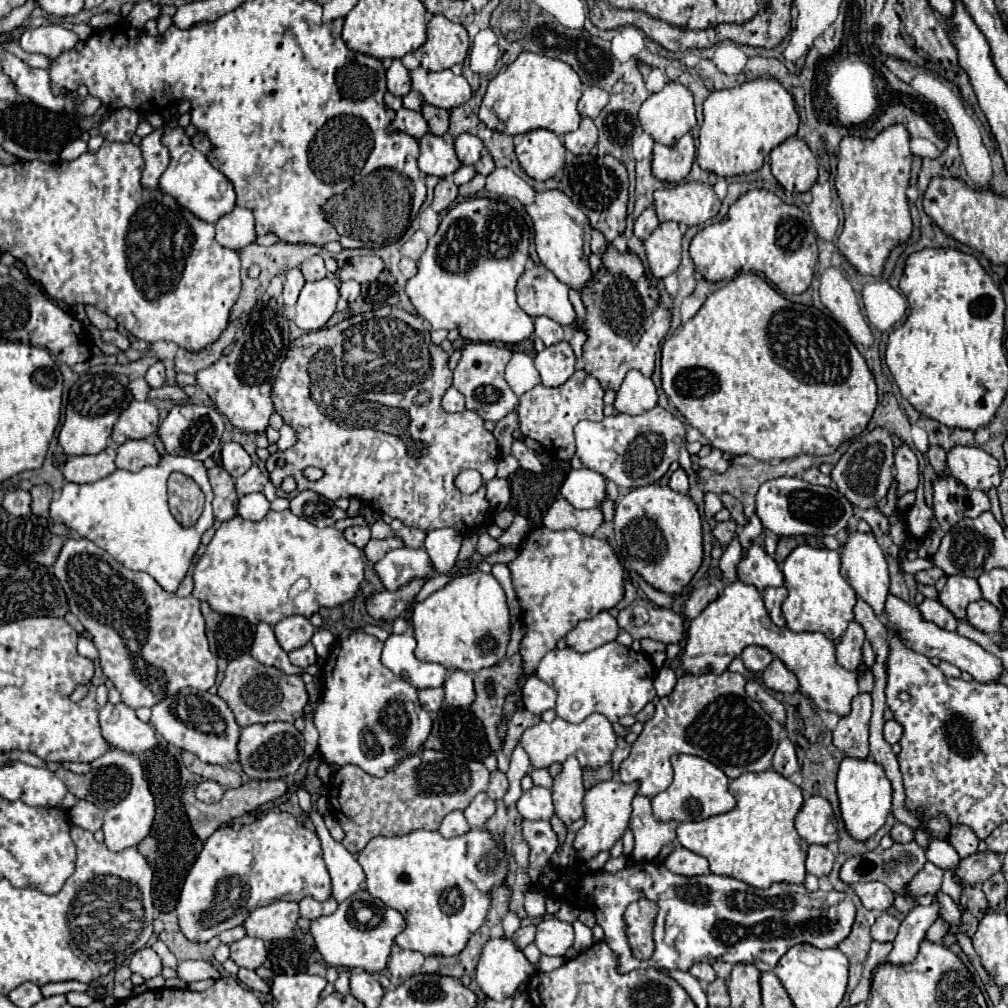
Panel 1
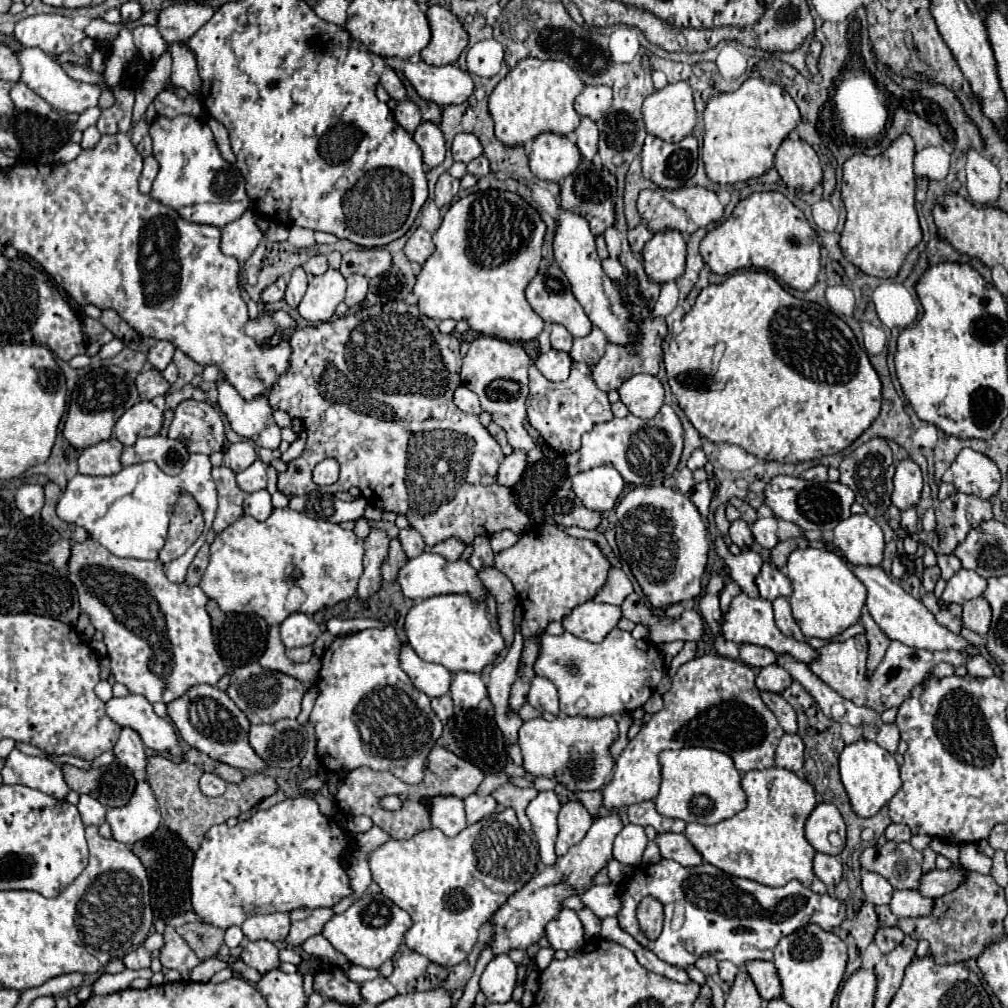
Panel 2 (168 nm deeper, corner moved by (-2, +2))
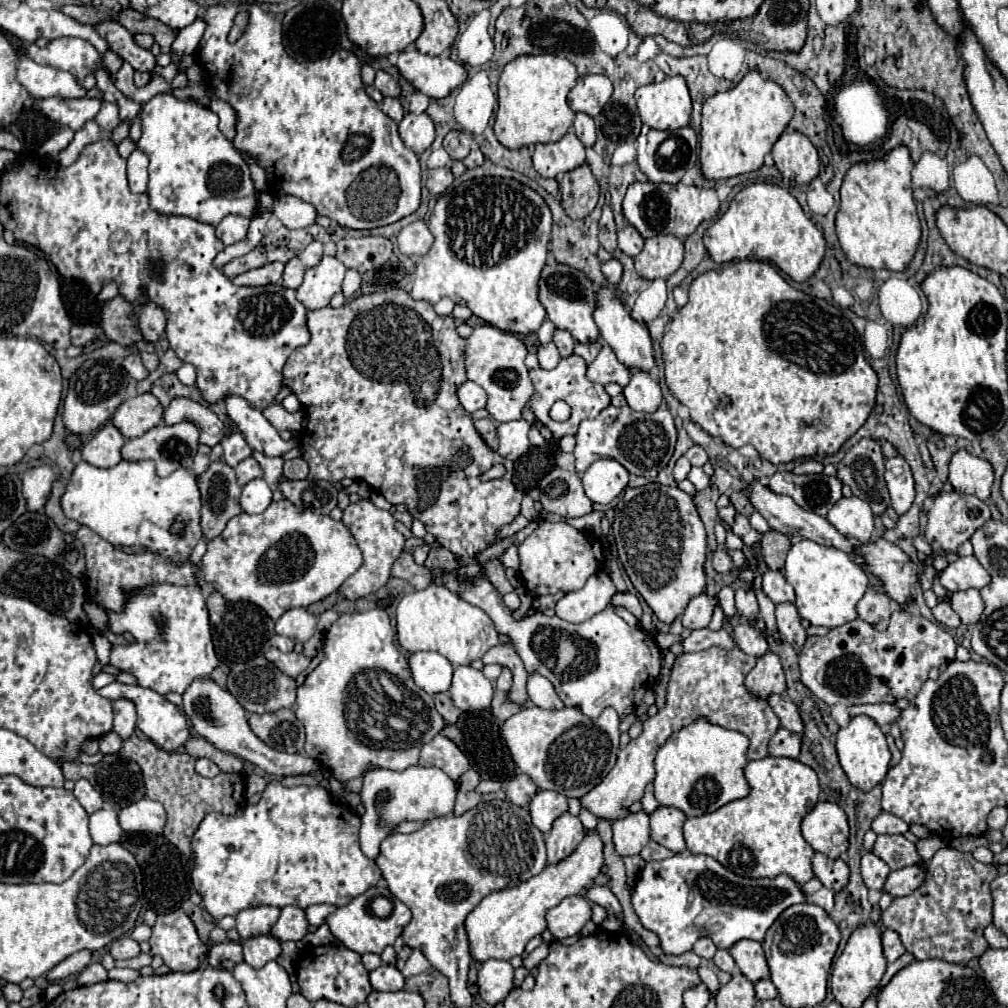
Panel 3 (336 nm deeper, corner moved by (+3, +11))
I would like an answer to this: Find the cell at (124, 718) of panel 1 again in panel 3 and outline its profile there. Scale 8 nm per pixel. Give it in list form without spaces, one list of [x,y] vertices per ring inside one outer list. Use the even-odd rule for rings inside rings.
[[[113,682],[105,688],[99,688],[97,690],[99,696],[103,698],[109,698],[109,700],[117,700],[117,698],[129,698],[135,702],[137,706],[137,728],[149,738],[153,740],[157,746],[161,746],[163,750],[177,750],[181,748],[189,736],[191,736],[191,726],[189,726],[189,720],[185,718],[183,710],[175,704],[171,704],[165,696],[149,690],[149,688],[143,688],[143,686],[125,686],[125,684],[119,684],[119,682]]]

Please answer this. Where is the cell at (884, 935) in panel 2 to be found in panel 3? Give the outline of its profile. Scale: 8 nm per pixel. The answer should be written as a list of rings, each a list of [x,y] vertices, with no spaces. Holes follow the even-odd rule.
[[[885,930],[883,932],[883,952],[887,962],[895,962],[901,954],[905,954],[905,948],[899,940],[899,936],[893,930]]]

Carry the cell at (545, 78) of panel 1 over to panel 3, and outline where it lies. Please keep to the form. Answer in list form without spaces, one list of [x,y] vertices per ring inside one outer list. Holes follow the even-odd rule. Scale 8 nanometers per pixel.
[[[541,54],[541,56],[519,56],[511,60],[499,78],[499,110],[495,114],[495,136],[505,148],[523,148],[523,146],[535,146],[535,144],[547,144],[561,140],[575,118],[575,112],[567,104],[567,94],[577,82],[577,70],[575,64],[571,64],[567,58],[553,56],[553,54]]]

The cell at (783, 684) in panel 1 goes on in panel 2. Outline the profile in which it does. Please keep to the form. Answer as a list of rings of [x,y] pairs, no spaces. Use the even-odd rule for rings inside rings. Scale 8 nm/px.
[[[774,663],[774,665],[768,665],[764,669],[760,669],[758,677],[756,677],[756,687],[760,691],[772,691],[772,693],[780,693],[784,689],[788,689],[788,685],[792,685],[792,677],[790,673]]]

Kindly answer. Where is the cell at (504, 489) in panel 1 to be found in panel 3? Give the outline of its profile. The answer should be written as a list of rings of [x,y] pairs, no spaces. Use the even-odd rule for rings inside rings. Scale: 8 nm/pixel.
[[[523,418],[497,424],[497,438],[499,438],[497,454],[501,454],[507,460],[517,460],[519,456],[523,456],[529,450],[527,440],[529,428],[531,424],[527,424]]]

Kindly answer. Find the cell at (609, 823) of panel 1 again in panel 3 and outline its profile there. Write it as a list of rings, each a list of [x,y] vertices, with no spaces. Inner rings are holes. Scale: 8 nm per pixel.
[[[589,832],[569,858],[561,860],[555,866],[547,866],[541,874],[533,876],[531,880],[519,886],[499,890],[483,898],[483,902],[465,920],[471,958],[483,964],[489,958],[511,960],[513,956],[523,954],[527,942],[533,936],[539,936],[547,928],[545,922],[547,910],[557,906],[563,898],[571,894],[581,894],[581,890],[585,890],[599,876],[601,866],[603,866],[603,842],[597,832]]]

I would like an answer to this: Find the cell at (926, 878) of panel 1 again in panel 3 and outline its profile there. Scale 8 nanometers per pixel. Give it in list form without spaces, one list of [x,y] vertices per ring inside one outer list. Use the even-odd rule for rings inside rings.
[[[941,848],[931,858],[931,874],[939,868],[945,872],[945,882],[935,886],[927,872],[927,884],[919,886],[913,894],[895,898],[881,914],[885,928],[895,930],[915,960],[939,958],[945,962],[967,964],[971,958],[981,956],[989,944],[983,936],[983,928],[991,924],[993,898],[989,892],[991,880],[997,876],[997,868],[981,864],[971,852],[959,852],[955,848]]]

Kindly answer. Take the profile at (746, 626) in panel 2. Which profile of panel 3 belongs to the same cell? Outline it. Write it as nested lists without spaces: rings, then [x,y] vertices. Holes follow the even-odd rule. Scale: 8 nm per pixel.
[[[737,588],[735,590],[735,606],[737,606],[737,614],[745,620],[755,618],[759,614],[759,604],[755,598],[753,588]]]

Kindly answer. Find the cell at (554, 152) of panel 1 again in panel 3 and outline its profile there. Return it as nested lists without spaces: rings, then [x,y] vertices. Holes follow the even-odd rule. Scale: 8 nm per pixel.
[[[567,132],[559,142],[537,144],[533,152],[533,166],[543,178],[557,178],[571,168],[585,164],[585,146],[573,132]]]

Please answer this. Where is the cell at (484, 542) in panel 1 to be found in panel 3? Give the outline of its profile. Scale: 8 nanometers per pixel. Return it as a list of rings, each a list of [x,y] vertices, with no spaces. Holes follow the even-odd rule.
[[[543,522],[519,546],[521,580],[531,596],[557,594],[561,588],[583,588],[587,578],[603,568],[603,548],[593,536],[587,536],[565,522]]]

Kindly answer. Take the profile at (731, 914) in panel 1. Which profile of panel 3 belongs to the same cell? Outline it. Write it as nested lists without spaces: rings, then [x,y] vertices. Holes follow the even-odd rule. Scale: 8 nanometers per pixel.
[[[681,852],[661,862],[647,862],[639,882],[631,892],[631,900],[641,924],[661,938],[663,950],[667,954],[683,954],[691,950],[693,944],[705,934],[713,938],[717,948],[731,948],[735,942],[743,938],[761,942],[769,926],[775,922],[775,918],[791,904],[805,902],[805,894],[801,892],[801,886],[793,882],[787,874],[781,874],[777,878],[761,878],[761,880],[741,878],[731,870],[723,868],[711,856],[695,856],[689,852]]]

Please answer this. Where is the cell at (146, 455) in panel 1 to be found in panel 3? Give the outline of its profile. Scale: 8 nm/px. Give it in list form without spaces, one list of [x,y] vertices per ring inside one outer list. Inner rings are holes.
[[[181,422],[181,424],[173,424],[173,426],[159,424],[159,426],[151,428],[149,432],[145,432],[143,436],[127,440],[121,454],[123,454],[123,460],[131,460],[131,462],[153,460],[157,464],[159,476],[167,476],[177,468],[189,468],[193,464],[197,448],[199,448],[199,428],[191,422]]]

